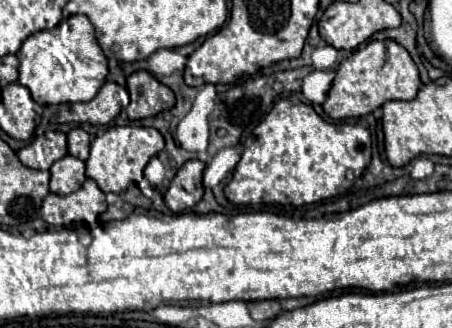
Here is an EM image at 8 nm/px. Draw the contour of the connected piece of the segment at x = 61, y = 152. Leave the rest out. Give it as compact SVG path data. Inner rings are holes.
M46 131L44 141L40 143L40 147L42 147L42 155L40 155L38 159L36 159L36 157L30 157L26 147L22 149L22 151L26 151L24 155L22 155L22 151L20 151L22 163L24 163L26 167L32 167L32 169L50 169L50 165L52 165L54 161L58 161L58 159L62 159L64 155L68 155L66 139L62 139L60 133ZM30 159L34 159L34 161L30 161Z

